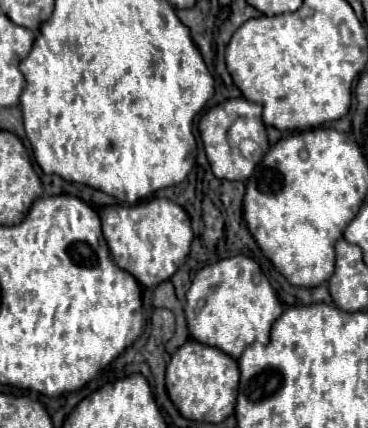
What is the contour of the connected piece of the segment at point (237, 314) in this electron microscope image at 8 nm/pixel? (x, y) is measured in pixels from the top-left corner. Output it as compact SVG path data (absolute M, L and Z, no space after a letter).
M247 256L225 258L201 268L187 290L185 318L191 338L219 348L235 360L249 344L267 344L269 330L281 312L281 302L277 300L269 280L263 276L259 264Z

